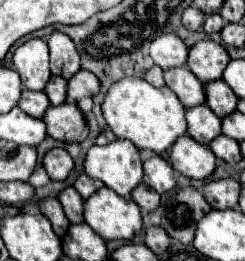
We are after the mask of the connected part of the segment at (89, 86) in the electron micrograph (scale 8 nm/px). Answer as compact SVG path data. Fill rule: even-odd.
M81 70L77 72L71 80L69 80L69 88L67 88L67 100L69 102L77 102L85 96L97 96L101 90L101 82L99 78L93 74L93 72L87 72L87 70Z

